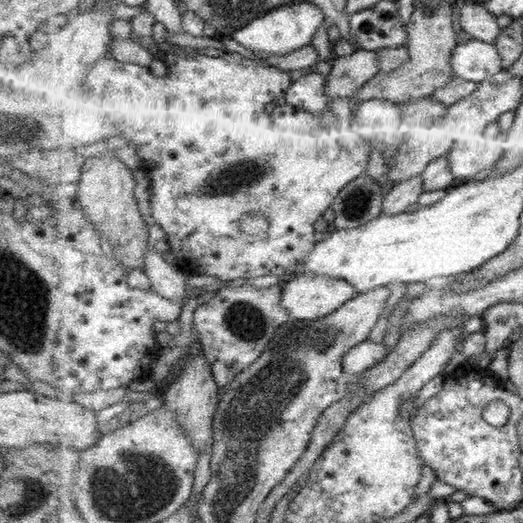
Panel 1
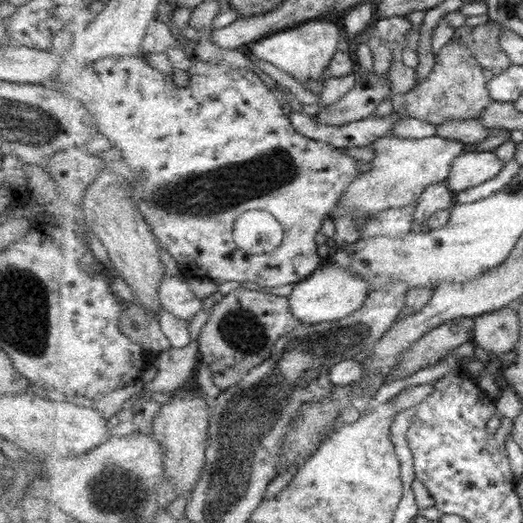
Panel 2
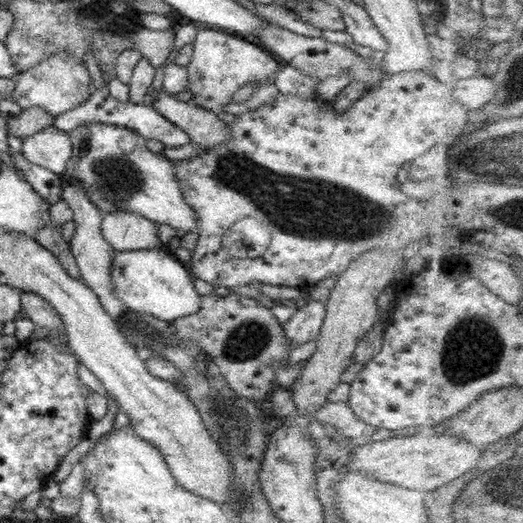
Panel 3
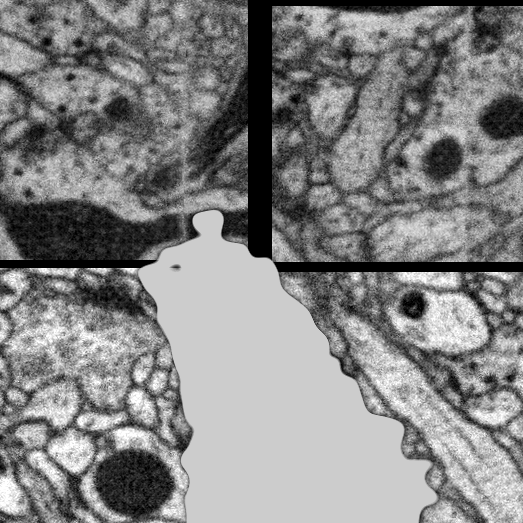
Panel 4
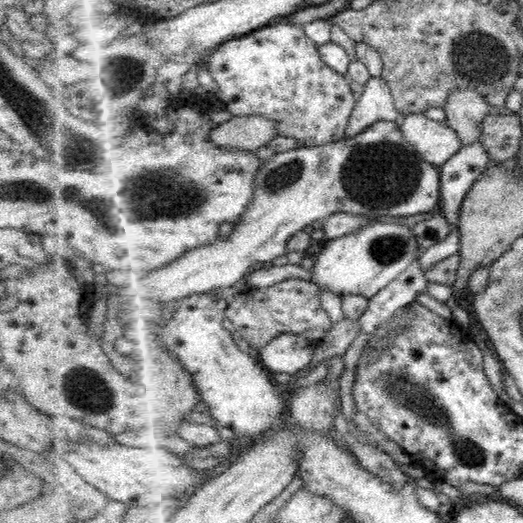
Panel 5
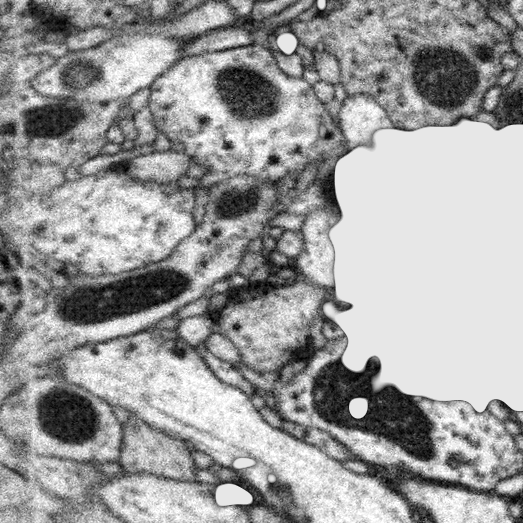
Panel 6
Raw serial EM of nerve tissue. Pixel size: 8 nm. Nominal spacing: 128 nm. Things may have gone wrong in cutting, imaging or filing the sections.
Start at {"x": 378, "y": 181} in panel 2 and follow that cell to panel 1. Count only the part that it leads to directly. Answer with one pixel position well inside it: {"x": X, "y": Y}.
{"x": 504, "y": 93}

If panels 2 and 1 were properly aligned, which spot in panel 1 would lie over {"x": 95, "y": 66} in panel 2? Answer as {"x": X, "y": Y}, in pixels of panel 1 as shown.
{"x": 72, "y": 68}

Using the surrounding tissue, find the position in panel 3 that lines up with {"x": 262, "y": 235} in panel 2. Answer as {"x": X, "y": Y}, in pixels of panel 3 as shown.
{"x": 241, "y": 239}

